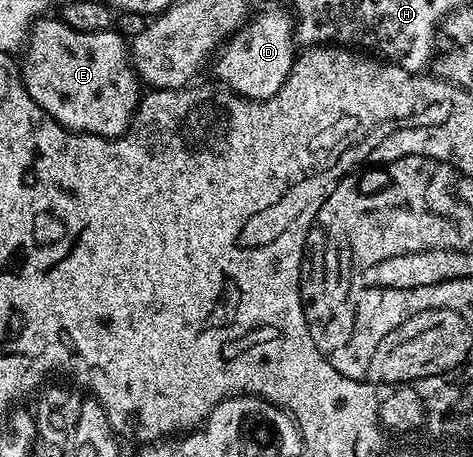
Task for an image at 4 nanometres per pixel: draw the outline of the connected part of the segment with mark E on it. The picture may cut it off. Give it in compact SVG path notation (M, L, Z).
M42 16L29 28L24 47L25 62L20 63L19 73L25 83L25 91L52 116L56 122L79 134L97 134L100 138L120 138L133 120L139 101L139 79L131 65L131 50L116 34L116 29L101 31L77 31L60 17Z

